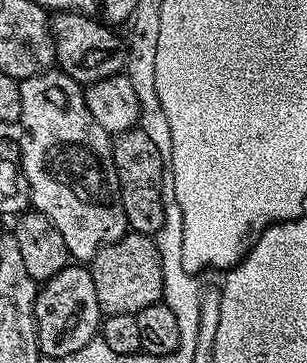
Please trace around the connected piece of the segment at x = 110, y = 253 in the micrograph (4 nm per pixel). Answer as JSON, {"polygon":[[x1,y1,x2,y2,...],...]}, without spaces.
{"polygon":[[129,233,118,241,106,245,92,260,90,270,94,277,94,293,98,293,98,305,104,315,136,316,146,305,154,305,164,298,164,282,162,281,162,257,158,257,158,245,150,235]]}

